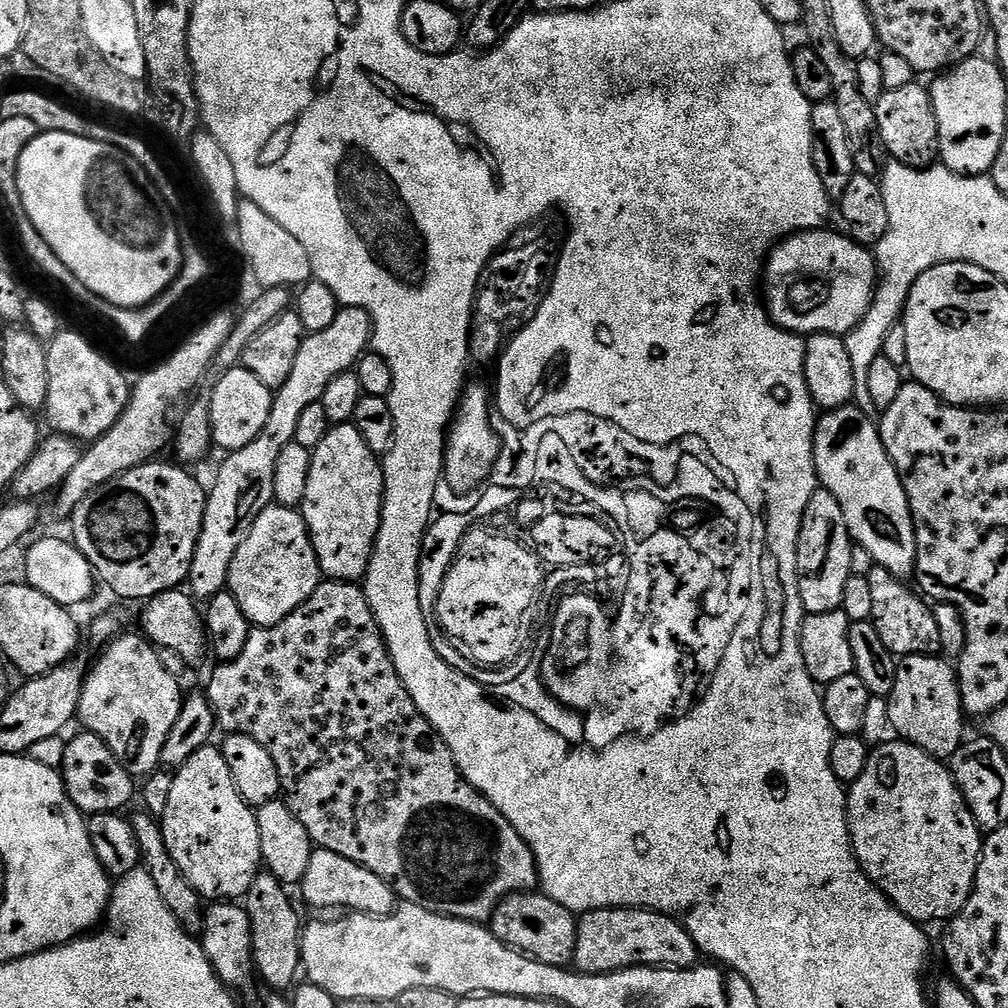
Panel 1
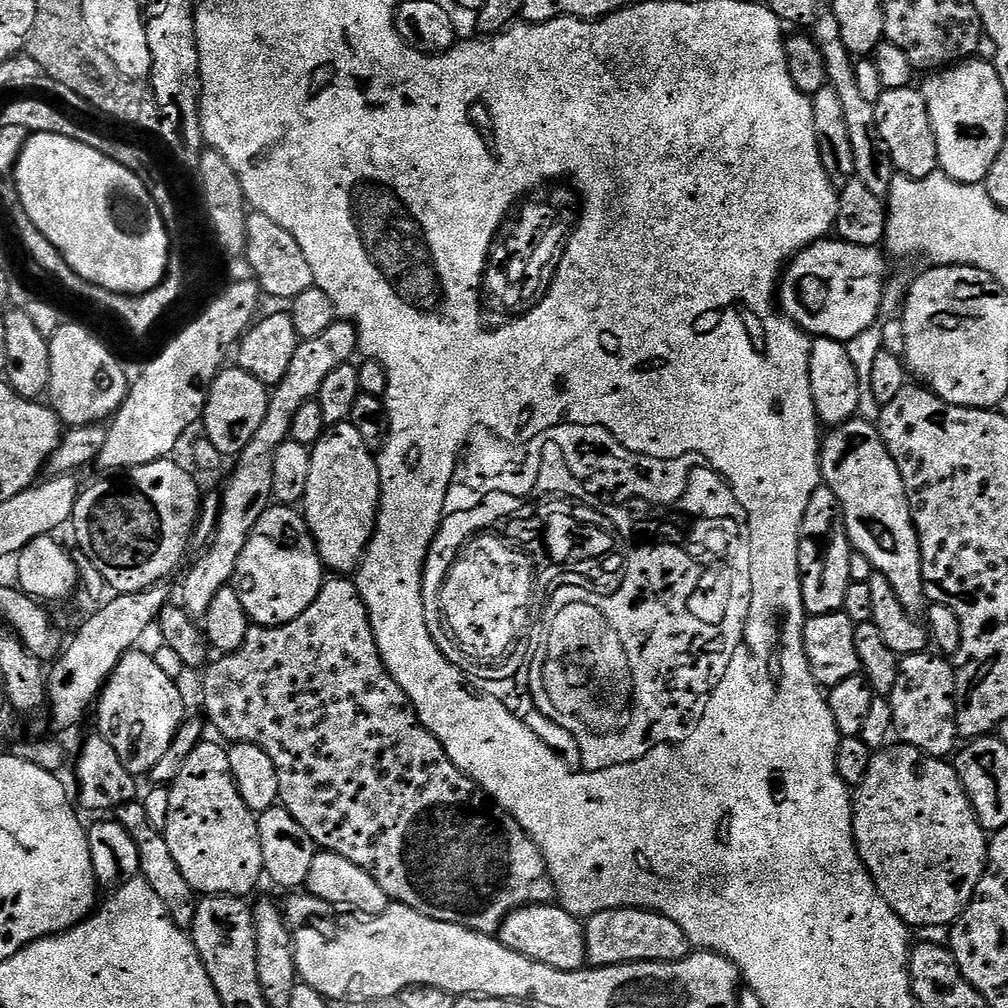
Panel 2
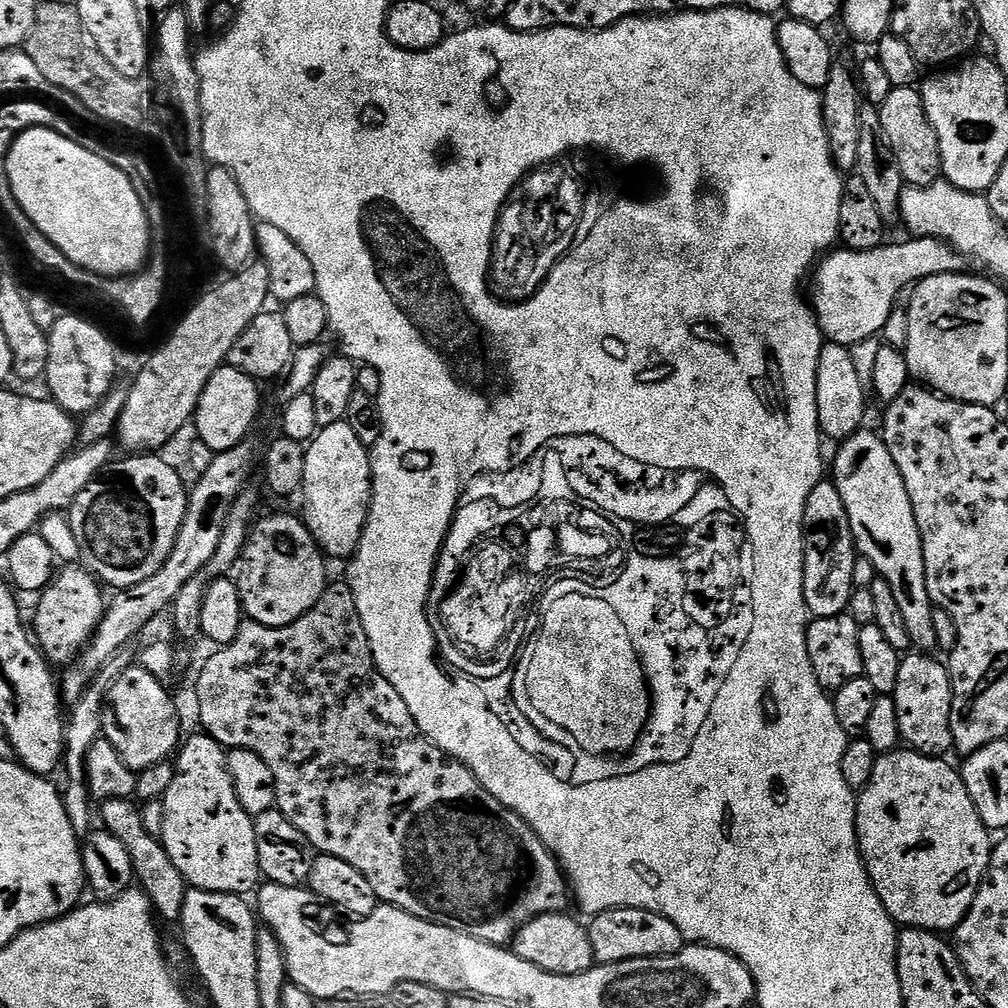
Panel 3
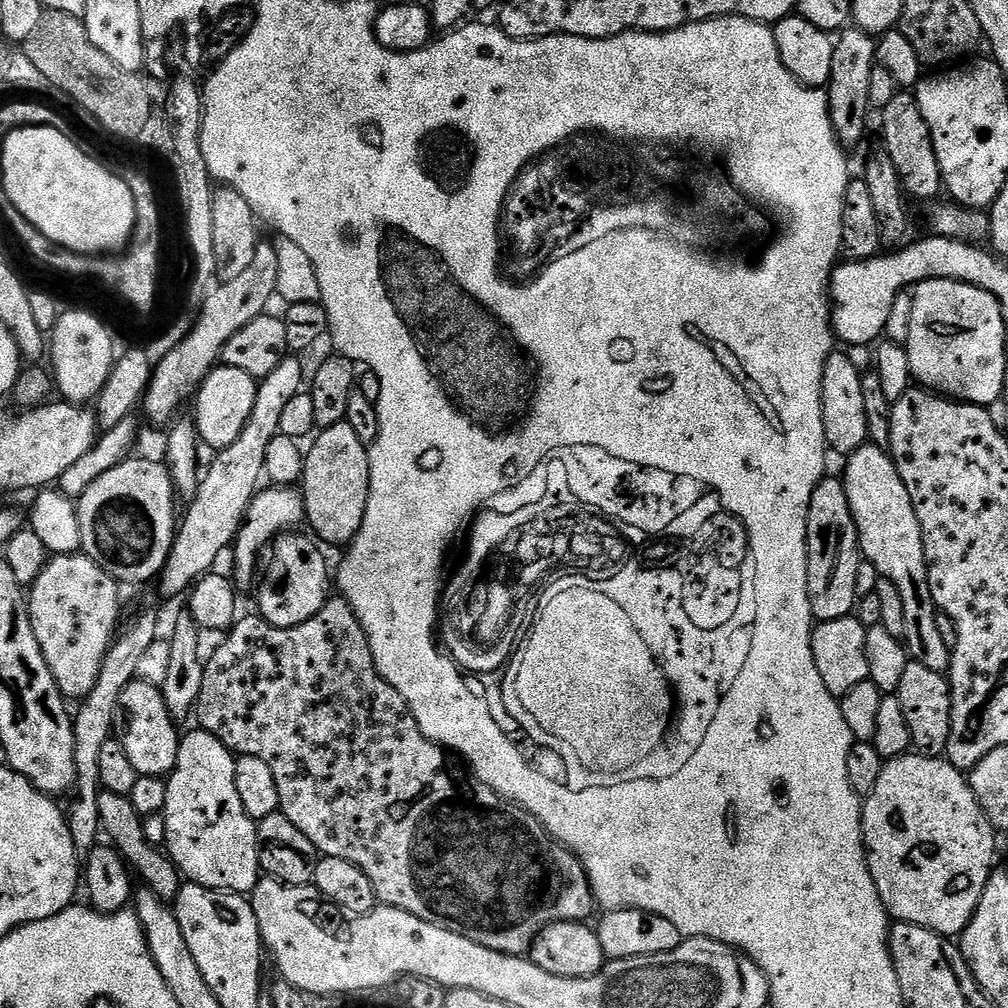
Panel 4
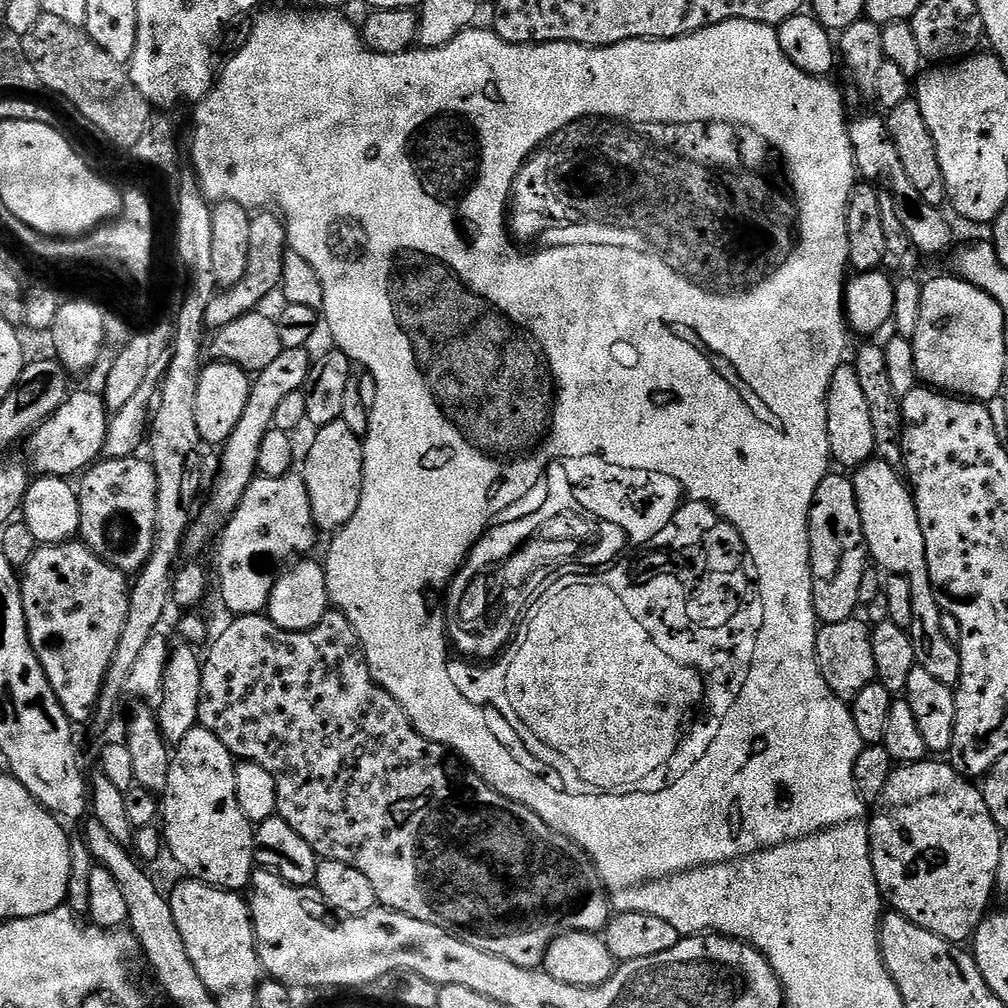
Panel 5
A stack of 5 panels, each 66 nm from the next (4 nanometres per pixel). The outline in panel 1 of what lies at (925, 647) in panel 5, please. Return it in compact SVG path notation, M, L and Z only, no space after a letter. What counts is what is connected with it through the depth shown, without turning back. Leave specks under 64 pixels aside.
M863 407L825 411L816 421L814 438L816 479L842 506L848 533L870 553L873 565L908 578L916 571L916 531L906 490L880 437L880 429Z

